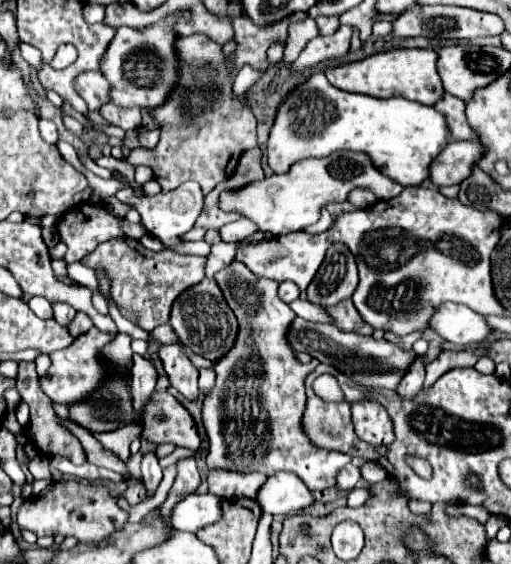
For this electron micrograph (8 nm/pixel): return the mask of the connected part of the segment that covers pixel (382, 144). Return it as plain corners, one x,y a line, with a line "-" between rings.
315,73
279,107
267,155
275,173
287,173
293,163
305,157
325,157
339,149
365,151
385,175
403,187
415,187
429,179
431,161
449,141
447,121
433,107
403,97
381,101
369,95
347,93
333,87
325,73

